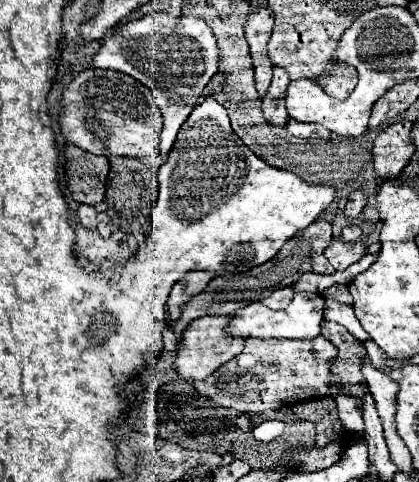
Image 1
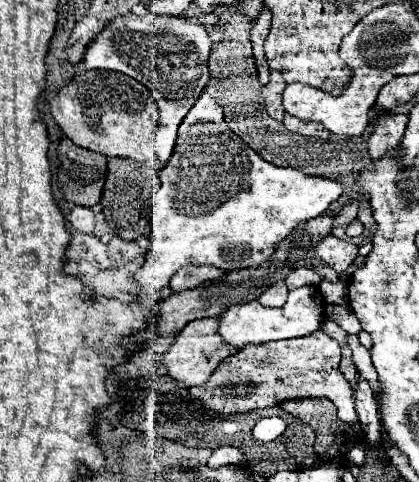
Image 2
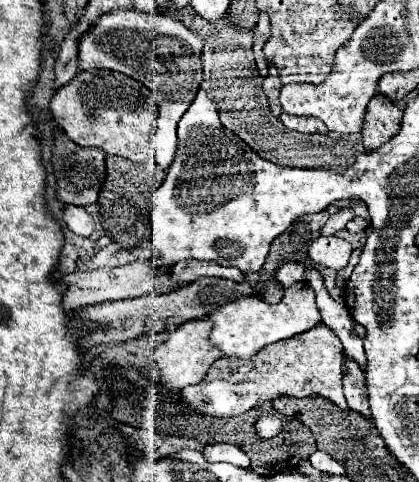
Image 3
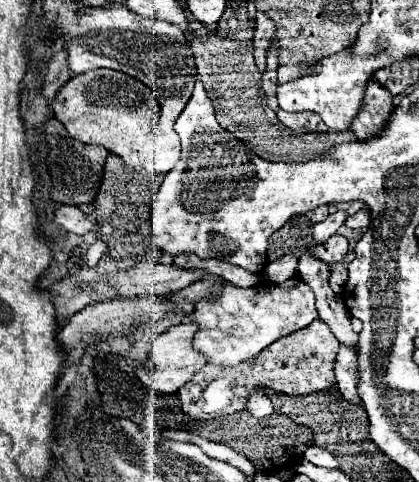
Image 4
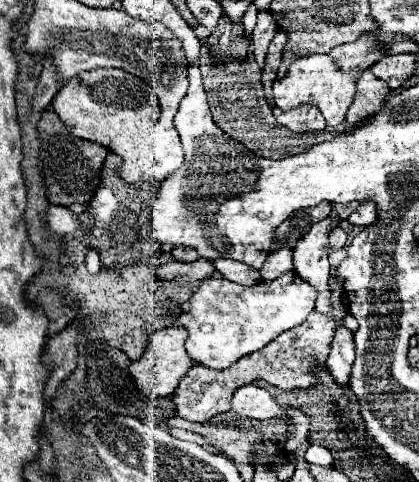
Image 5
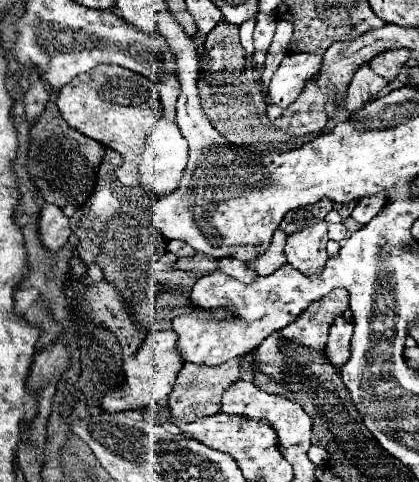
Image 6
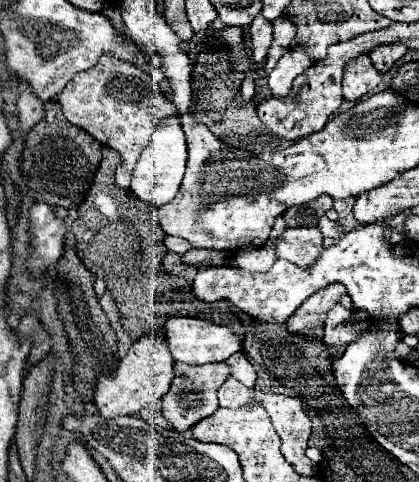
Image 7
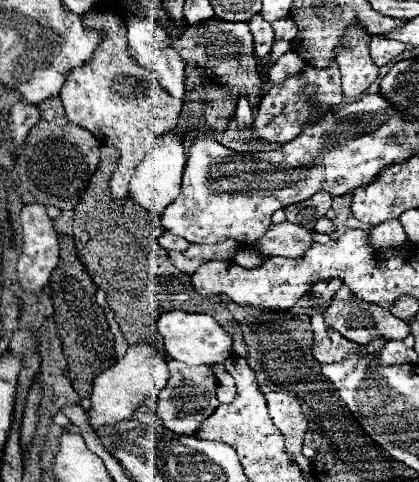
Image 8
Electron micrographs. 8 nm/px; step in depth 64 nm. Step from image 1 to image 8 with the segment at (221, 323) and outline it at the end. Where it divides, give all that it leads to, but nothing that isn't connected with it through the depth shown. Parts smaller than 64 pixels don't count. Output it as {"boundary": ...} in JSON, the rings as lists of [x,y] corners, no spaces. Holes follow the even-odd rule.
{"boundary":[[[136,344],[128,348],[124,358],[116,362],[112,368],[104,370],[96,380],[90,394],[90,410],[86,412],[90,428],[104,428],[104,426],[116,426],[120,420],[132,418],[134,410],[140,402],[144,402],[148,396],[158,398],[160,390],[168,382],[168,368],[166,360],[158,354],[154,344]]]}

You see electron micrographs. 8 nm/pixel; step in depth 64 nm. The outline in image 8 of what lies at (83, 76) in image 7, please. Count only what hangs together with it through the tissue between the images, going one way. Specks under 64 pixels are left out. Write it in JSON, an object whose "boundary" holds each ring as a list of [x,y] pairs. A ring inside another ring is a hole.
{"boundary":[[[86,12],[82,24],[88,30],[98,30],[102,42],[94,50],[90,64],[74,68],[60,90],[66,116],[72,124],[90,130],[102,144],[114,146],[120,152],[120,164],[110,178],[110,196],[128,196],[128,182],[144,160],[148,150],[176,126],[182,100],[176,100],[160,88],[156,76],[136,66],[126,50],[126,24],[112,12]]]}

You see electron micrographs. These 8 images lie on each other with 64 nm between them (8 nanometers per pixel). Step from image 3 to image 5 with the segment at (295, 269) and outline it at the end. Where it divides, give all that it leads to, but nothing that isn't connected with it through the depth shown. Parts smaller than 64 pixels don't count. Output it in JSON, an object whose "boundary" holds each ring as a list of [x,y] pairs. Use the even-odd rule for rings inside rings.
{"boundary":[[[280,246],[276,248],[276,252],[268,254],[266,262],[260,268],[260,274],[264,280],[272,280],[272,278],[278,278],[280,272],[286,272],[290,268],[292,268],[292,254],[288,248]]]}

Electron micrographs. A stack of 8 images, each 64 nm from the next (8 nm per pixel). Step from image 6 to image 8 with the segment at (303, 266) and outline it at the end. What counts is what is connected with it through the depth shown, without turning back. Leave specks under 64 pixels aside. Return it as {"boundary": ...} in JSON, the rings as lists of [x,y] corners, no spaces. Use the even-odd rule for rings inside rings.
{"boundary":[[[292,222],[270,224],[268,232],[256,240],[256,246],[250,248],[264,256],[288,256],[296,258],[312,244],[312,232],[308,228],[296,226]]]}

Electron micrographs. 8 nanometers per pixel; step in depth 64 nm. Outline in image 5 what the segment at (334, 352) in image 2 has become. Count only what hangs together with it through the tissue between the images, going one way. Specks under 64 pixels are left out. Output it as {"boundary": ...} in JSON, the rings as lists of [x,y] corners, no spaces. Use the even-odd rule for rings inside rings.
{"boundary":[[[334,290],[332,292],[332,316],[324,316],[314,310],[312,314],[308,314],[308,320],[304,320],[304,324],[298,324],[296,328],[282,332],[280,336],[276,336],[276,340],[266,344],[264,350],[248,354],[224,370],[212,370],[212,368],[206,368],[200,364],[192,366],[186,372],[184,380],[180,380],[180,384],[172,396],[172,402],[176,404],[176,414],[190,422],[206,422],[206,420],[214,418],[216,414],[222,414],[230,408],[230,396],[236,388],[250,384],[256,378],[266,380],[268,384],[274,384],[284,390],[312,386],[314,384],[314,376],[310,374],[310,370],[314,366],[312,360],[316,358],[320,364],[326,362],[326,356],[330,352],[330,342],[332,342],[332,336],[336,330],[336,320],[344,318],[346,312],[348,312],[346,294],[342,290]]]}

